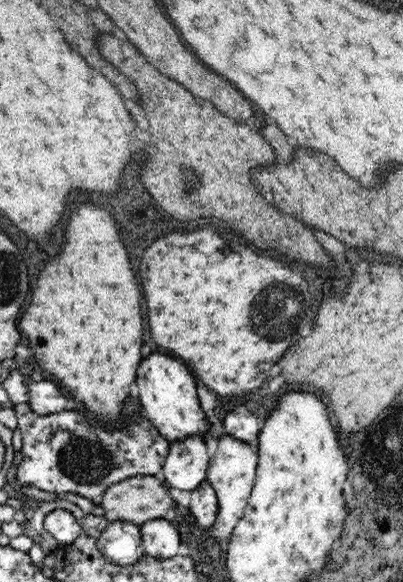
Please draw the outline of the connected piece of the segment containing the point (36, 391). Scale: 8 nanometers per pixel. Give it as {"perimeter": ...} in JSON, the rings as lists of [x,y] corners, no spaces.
{"perimeter":[[[32,381],[27,384],[28,406],[41,416],[50,416],[63,412],[66,408],[66,395],[58,390],[58,385],[52,381]]]}

